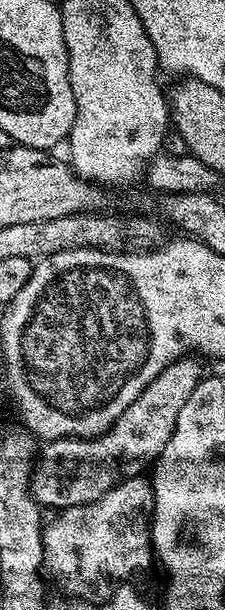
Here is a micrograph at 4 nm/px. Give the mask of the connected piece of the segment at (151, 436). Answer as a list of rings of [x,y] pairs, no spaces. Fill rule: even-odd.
[[[197,357],[177,359],[171,365],[167,365],[161,373],[145,389],[119,413],[119,417],[107,430],[93,436],[92,439],[51,439],[40,448],[39,454],[33,465],[33,477],[29,480],[29,489],[33,492],[33,500],[42,509],[64,509],[66,507],[78,507],[99,501],[103,493],[107,493],[115,485],[119,485],[124,479],[135,479],[142,474],[145,466],[148,468],[163,453],[167,441],[171,441],[171,433],[175,429],[175,421],[179,421],[179,412],[183,405],[187,405],[187,397],[195,393],[200,385],[203,372],[201,372],[202,360]]]

